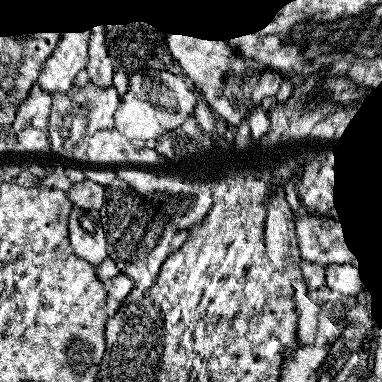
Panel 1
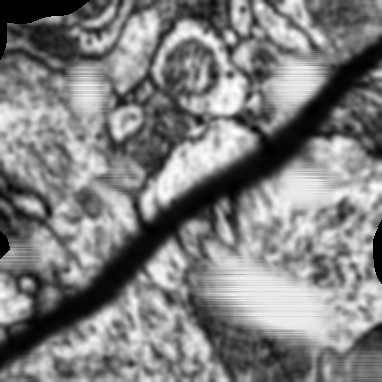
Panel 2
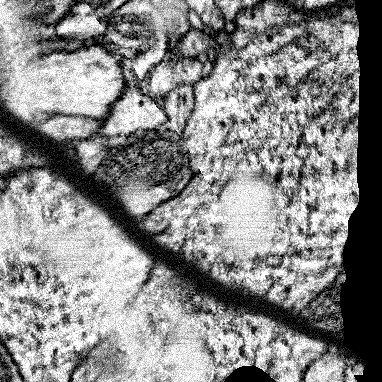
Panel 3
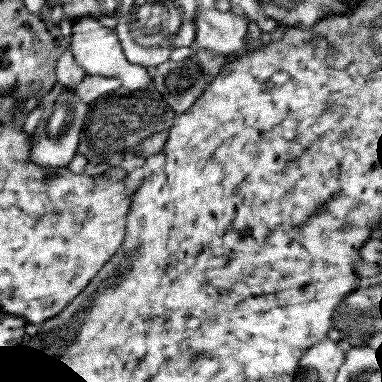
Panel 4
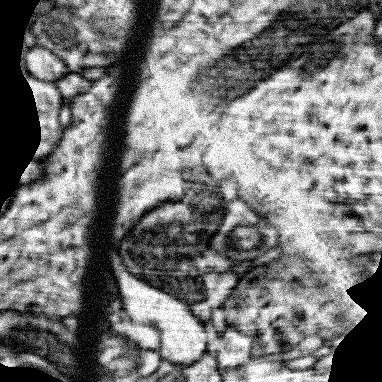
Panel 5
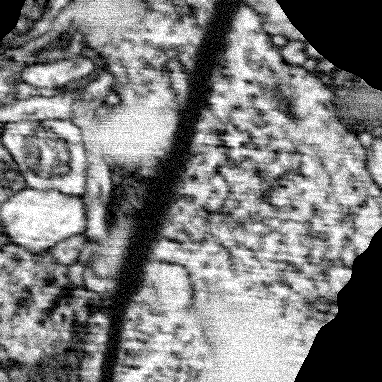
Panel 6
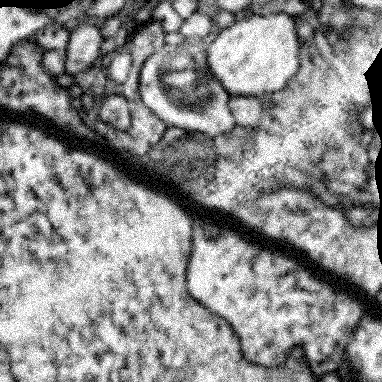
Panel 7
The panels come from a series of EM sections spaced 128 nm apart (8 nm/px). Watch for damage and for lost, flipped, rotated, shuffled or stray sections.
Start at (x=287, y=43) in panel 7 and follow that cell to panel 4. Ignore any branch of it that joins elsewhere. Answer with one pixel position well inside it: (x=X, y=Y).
(x=99, y=50)

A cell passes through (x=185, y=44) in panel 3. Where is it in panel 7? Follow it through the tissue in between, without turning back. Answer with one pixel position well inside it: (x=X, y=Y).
(x=92, y=83)

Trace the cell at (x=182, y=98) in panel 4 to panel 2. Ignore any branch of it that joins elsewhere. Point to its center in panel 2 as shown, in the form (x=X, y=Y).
(x=167, y=131)

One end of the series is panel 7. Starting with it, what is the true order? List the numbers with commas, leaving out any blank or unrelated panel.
7, 3, 6, 4, 5, 2, 1

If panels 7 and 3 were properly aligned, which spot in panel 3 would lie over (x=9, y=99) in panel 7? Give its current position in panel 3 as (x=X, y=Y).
(x=276, y=48)

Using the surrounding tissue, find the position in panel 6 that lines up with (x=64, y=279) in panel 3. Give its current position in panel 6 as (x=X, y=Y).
(x=140, y=360)

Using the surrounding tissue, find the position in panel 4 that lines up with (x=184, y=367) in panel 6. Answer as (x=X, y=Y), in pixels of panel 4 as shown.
(x=61, y=265)

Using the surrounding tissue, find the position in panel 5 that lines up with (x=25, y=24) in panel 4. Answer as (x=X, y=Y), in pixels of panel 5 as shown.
(x=254, y=337)

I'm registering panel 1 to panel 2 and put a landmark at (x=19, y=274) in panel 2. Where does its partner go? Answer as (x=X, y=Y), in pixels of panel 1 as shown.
(x=320, y=204)

